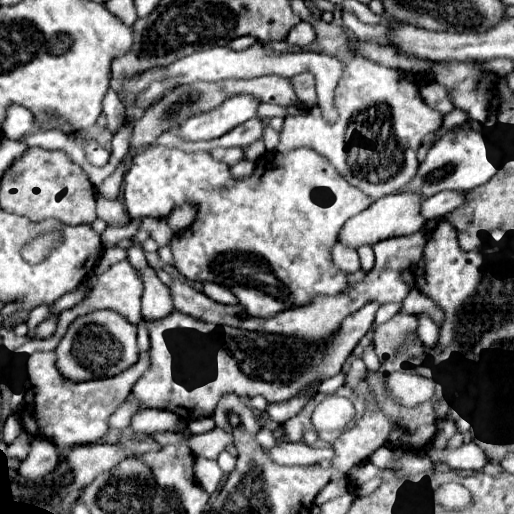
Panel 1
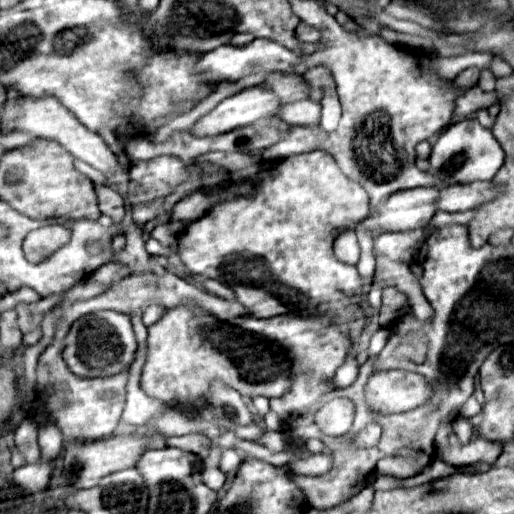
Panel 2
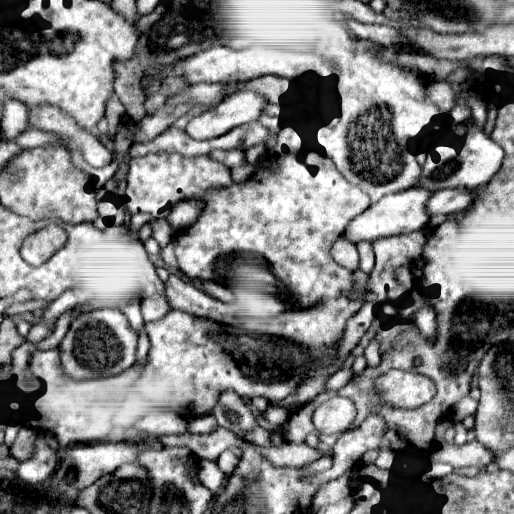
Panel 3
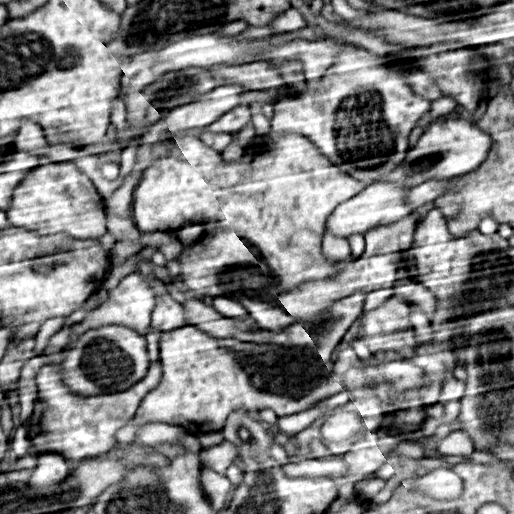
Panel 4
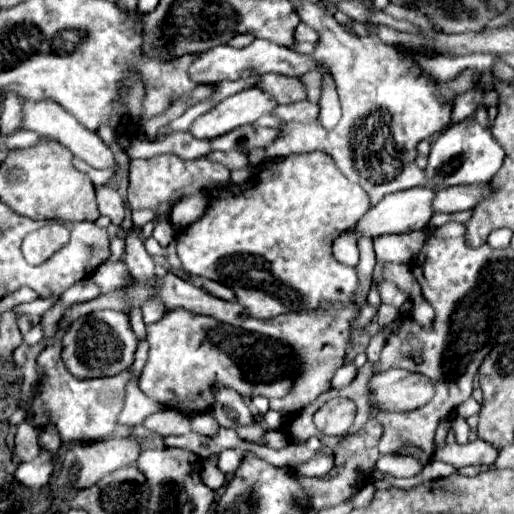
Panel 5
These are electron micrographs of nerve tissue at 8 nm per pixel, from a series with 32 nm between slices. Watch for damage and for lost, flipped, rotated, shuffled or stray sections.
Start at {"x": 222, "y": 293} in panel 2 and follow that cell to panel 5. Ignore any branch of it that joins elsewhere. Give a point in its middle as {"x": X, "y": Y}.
{"x": 217, "y": 290}

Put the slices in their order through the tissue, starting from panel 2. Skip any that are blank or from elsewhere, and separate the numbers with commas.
2, 5, 3, 1, 4

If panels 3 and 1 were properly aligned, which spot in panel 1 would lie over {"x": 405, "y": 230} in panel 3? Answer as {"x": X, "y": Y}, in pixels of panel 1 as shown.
{"x": 405, "y": 230}

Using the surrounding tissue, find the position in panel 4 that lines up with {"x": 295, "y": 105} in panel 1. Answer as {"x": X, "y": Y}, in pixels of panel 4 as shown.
{"x": 285, "y": 91}

